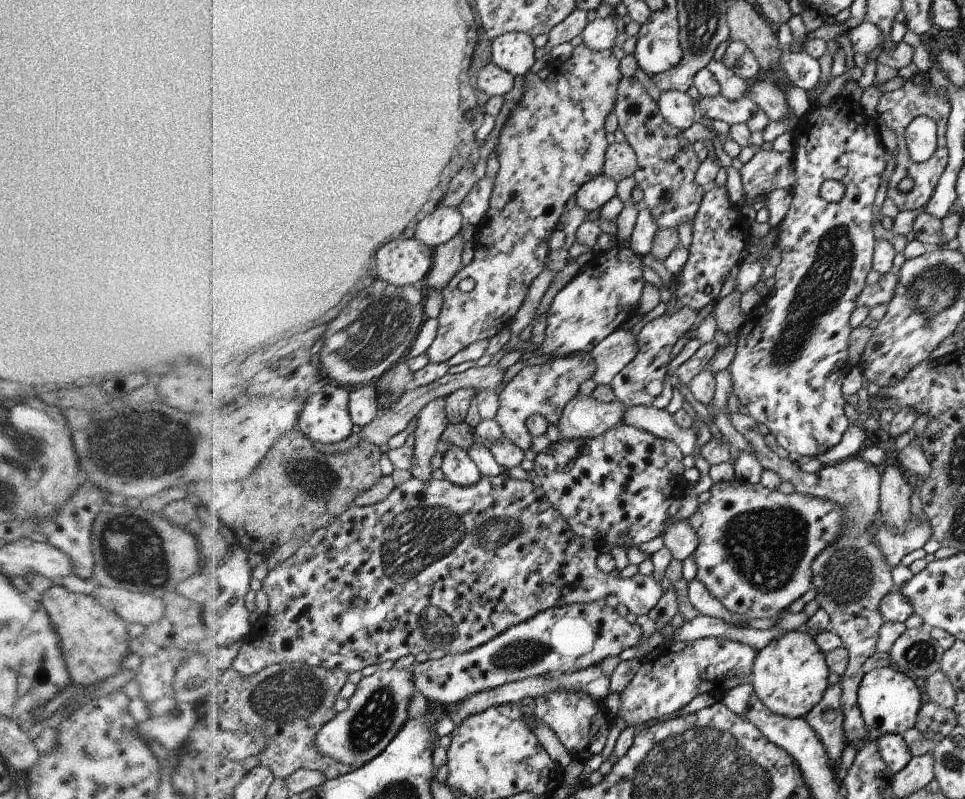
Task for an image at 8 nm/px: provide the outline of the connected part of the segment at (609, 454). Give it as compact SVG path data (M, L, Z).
M618 423L596 438L552 443L547 450L537 454L532 473L552 506L559 510L577 535L620 547L640 547L644 542L660 536L664 522L668 520L668 506L676 498L682 499L689 485L684 480L682 448L678 443L624 423Z

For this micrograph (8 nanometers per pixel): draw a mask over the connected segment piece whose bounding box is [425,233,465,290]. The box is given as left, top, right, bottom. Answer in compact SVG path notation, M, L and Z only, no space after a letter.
M458 233L452 242L443 244L435 249L435 265L425 281L430 289L444 290L448 288L456 278L458 271L464 268L462 264L464 243L462 233Z

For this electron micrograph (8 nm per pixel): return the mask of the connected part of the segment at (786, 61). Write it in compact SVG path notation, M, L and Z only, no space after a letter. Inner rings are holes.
M784 49L780 58L782 72L802 90L814 90L820 80L819 59L812 58L804 51L791 52Z

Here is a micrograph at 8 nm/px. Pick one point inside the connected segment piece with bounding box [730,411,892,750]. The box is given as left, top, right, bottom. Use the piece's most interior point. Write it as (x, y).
(851, 577)

